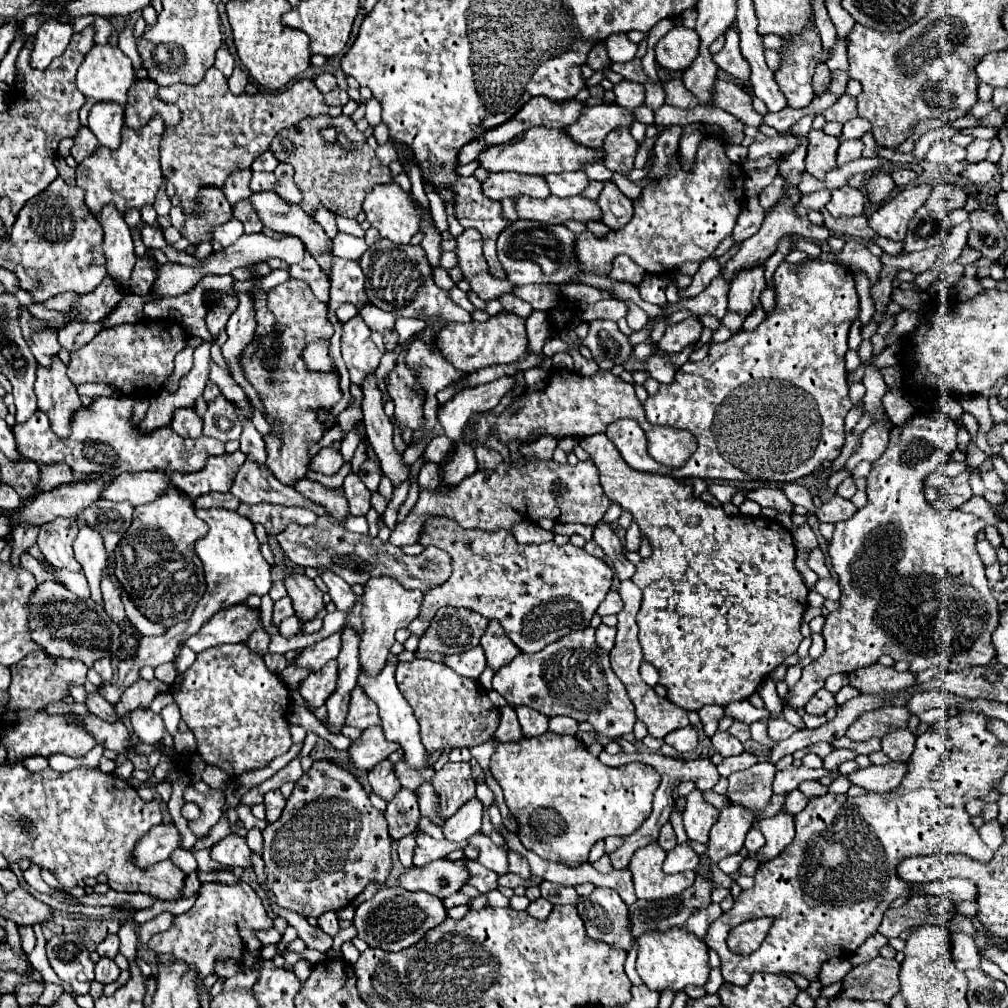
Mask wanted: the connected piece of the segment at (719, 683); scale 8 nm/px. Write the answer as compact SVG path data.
M606 434L582 438L578 444L598 466L604 494L632 512L640 532L650 542L652 554L636 564L632 578L642 590L638 640L644 662L660 670L660 684L668 688L668 700L686 710L700 710L706 704L726 706L750 698L768 674L786 656L796 652L804 638L800 634L800 622L808 606L808 588L794 566L796 550L790 532L782 524L762 516L728 516L720 506L714 508L696 498L692 486L684 480L632 470Z

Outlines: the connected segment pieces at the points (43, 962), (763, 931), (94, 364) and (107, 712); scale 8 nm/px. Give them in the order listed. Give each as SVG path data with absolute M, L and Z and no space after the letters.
M34 924L32 925L32 928L36 934L36 946L34 950L28 955L28 958L33 968L41 973L45 983L50 982L54 984L60 984L64 991L70 992L70 994L72 994L72 988L70 988L66 982L62 982L62 980L58 978L57 974L54 972L48 962L45 950L46 939L42 934L41 925Z
M758 918L758 920L742 922L740 926L732 928L730 934L728 934L730 950L750 954L752 950L756 950L762 944L762 940L768 934L772 922L774 922L772 918Z
M176 320L136 322L102 328L86 346L70 352L68 376L76 386L104 382L116 386L130 398L154 398L172 374L174 356L186 346L186 332Z
M98 692L96 694L88 694L86 704L88 704L88 708L90 708L90 712L94 716L98 716L98 718L102 718L106 722L118 722L120 720L116 710L114 710L114 706L110 702L106 702Z

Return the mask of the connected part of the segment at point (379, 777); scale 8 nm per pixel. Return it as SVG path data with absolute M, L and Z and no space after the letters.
M384 760L380 764L376 764L370 772L368 772L368 782L372 786L372 792L376 796L380 796L382 800L390 800L394 798L394 794L400 788L400 782L394 778L394 770L392 770L392 762Z

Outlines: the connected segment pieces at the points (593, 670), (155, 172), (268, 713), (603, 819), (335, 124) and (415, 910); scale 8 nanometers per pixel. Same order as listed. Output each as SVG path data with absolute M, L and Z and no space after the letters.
M596 628L576 630L558 642L552 642L538 654L518 654L510 664L494 674L492 688L506 700L508 706L528 706L546 716L570 716L578 722L590 722L596 732L608 738L620 738L632 732L636 722L634 706L624 684L610 668L608 652L596 644Z
M154 116L144 128L140 130L122 130L122 144L118 150L110 150L100 146L94 154L82 160L76 166L76 184L84 190L86 206L90 208L92 216L98 216L102 206L112 204L124 216L128 210L136 208L142 210L144 206L152 206L156 192L162 186L162 172L160 172L160 140L164 132L162 118Z
M222 644L200 652L194 664L184 672L184 682L180 692L174 694L174 700L180 706L182 720L196 736L198 752L202 754L204 762L226 770L230 776L240 776L242 772L264 768L276 756L286 754L292 746L290 730L286 726L290 692L280 682L280 678L264 666L262 656L250 652L246 644Z
M544 732L536 738L522 738L516 742L500 744L492 754L490 772L500 784L510 812L518 814L526 810L528 814L526 820L518 820L520 842L528 850L532 850L530 846L534 842L540 844L540 856L548 860L554 856L558 862L570 868L576 868L588 860L588 852L596 840L606 836L630 836L650 816L654 792L660 786L658 772L652 766L632 762L626 766L610 768L594 758L580 740L556 732Z
M314 116L304 118L294 128L284 128L274 136L270 150L280 162L294 166L294 182L298 182L298 188L304 194L300 208L306 214L316 214L318 208L328 208L340 216L356 218L366 192L378 184L392 182L390 170L380 166L374 150L366 144L364 134L354 132L358 132L358 128L352 118Z
M398 886L380 888L374 898L362 902L354 914L354 928L358 930L358 938L368 942L370 948L380 948L388 952L400 952L408 946L414 946L424 938L428 930L446 920L446 908L442 900L426 894L426 892L408 892Z

